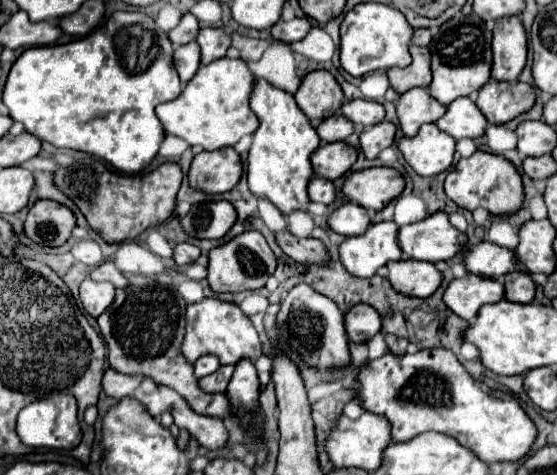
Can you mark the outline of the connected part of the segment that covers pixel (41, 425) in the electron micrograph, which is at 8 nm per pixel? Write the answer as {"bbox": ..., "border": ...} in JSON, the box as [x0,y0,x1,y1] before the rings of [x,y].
{"bbox":[16,394,82,448],"border":[[[56,394],[46,396],[28,404],[20,414],[16,422],[16,430],[22,442],[30,446],[44,446],[44,448],[76,448],[80,444],[82,432],[76,418],[76,400],[70,394]]]}

